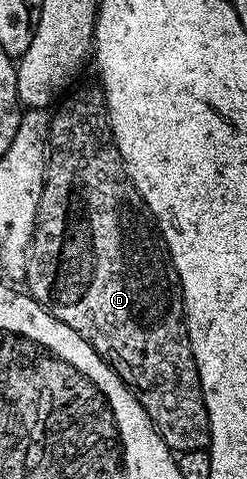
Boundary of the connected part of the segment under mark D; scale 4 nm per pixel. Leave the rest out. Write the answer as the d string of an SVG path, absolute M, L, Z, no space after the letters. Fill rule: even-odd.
M97 84L76 90L52 111L49 119L45 183L39 196L37 223L33 225L23 282L29 285L28 293L44 310L63 320L67 328L75 328L124 380L170 450L204 450L209 445L209 417L191 352L189 330L185 327L177 270L151 221L145 201L125 171L125 161L109 126L104 90Z

